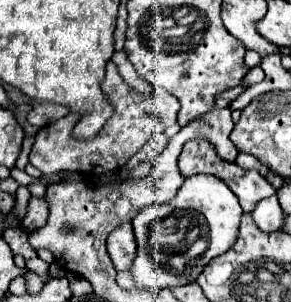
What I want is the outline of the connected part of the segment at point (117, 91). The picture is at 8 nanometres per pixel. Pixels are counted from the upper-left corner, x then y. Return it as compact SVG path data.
M110 61L106 65L106 77L100 83L102 93L114 107L112 119L104 123L100 133L94 139L76 139L72 137L72 129L78 123L80 115L68 113L66 117L42 127L36 133L36 143L30 153L30 163L42 173L42 175L56 175L58 171L78 171L84 175L102 175L108 171L122 169L134 153L138 153L144 143L154 135L162 133L168 125L176 123L176 113L180 109L180 103L176 103L174 95L168 95L164 89L156 89L152 95L132 93L128 85L124 85L122 77L118 75L116 65Z

